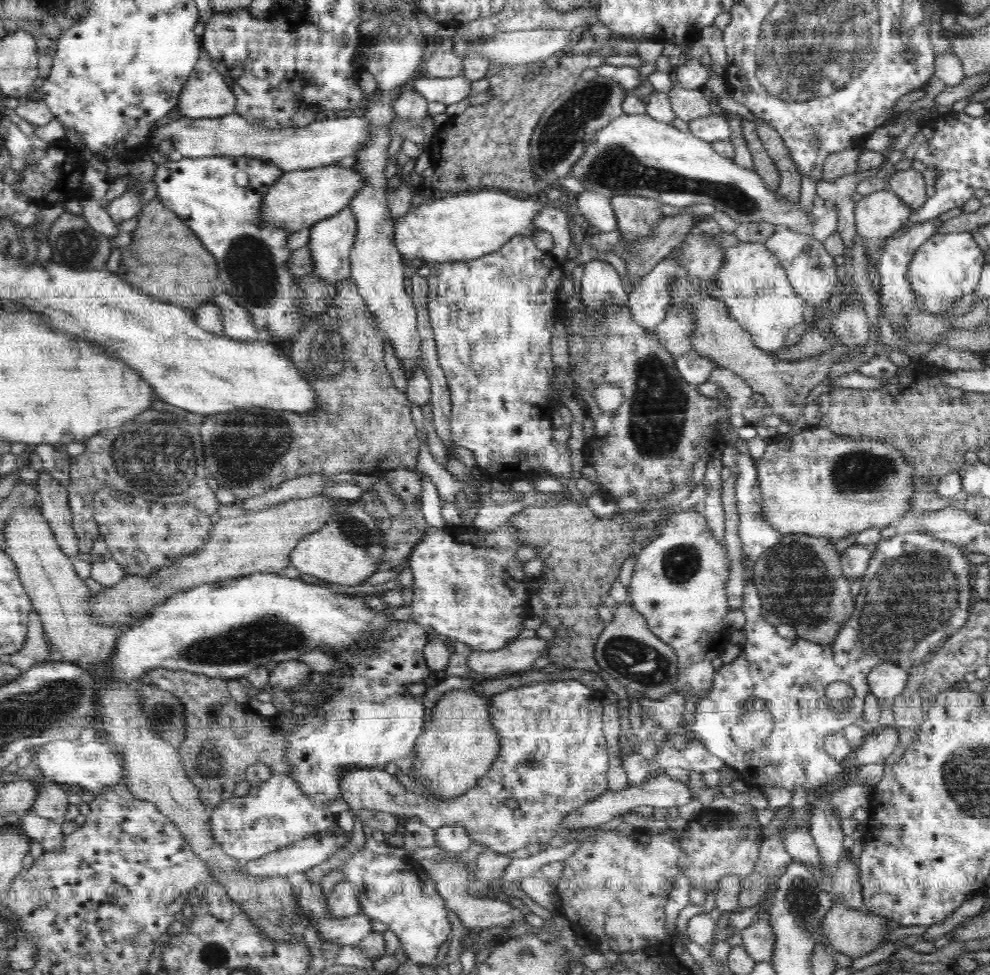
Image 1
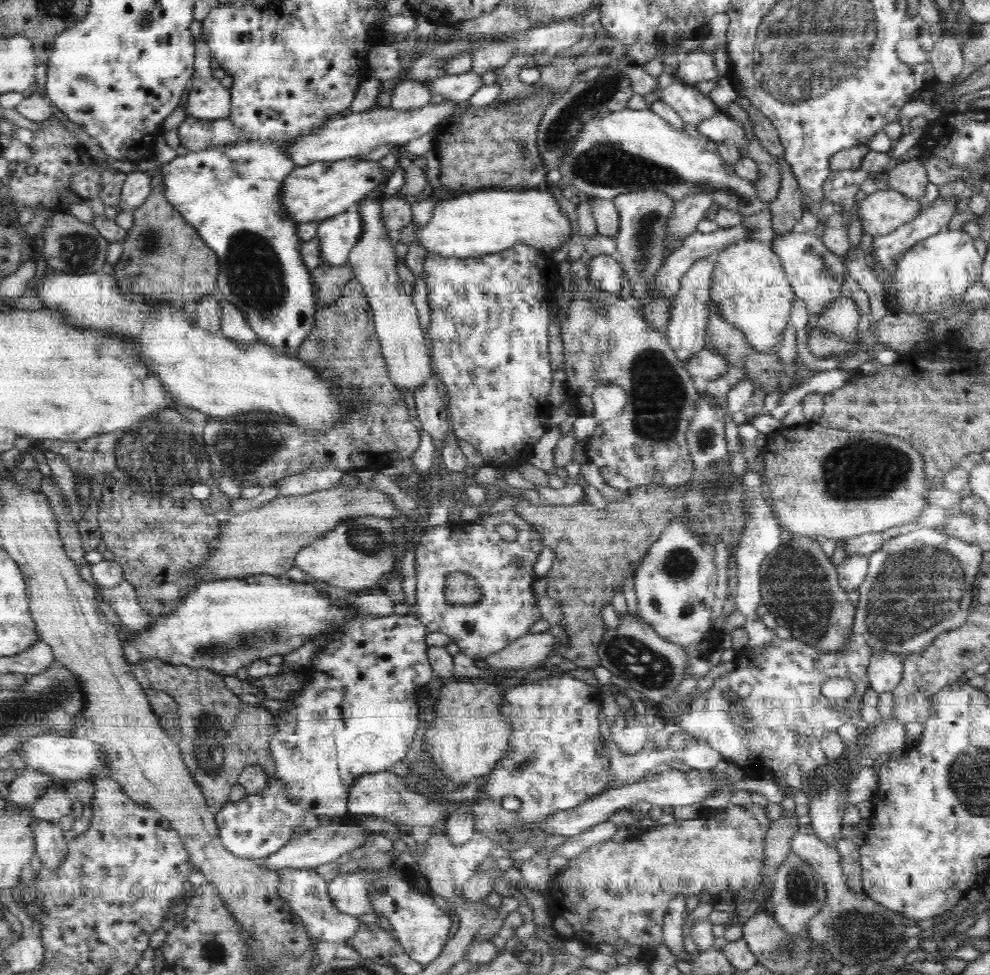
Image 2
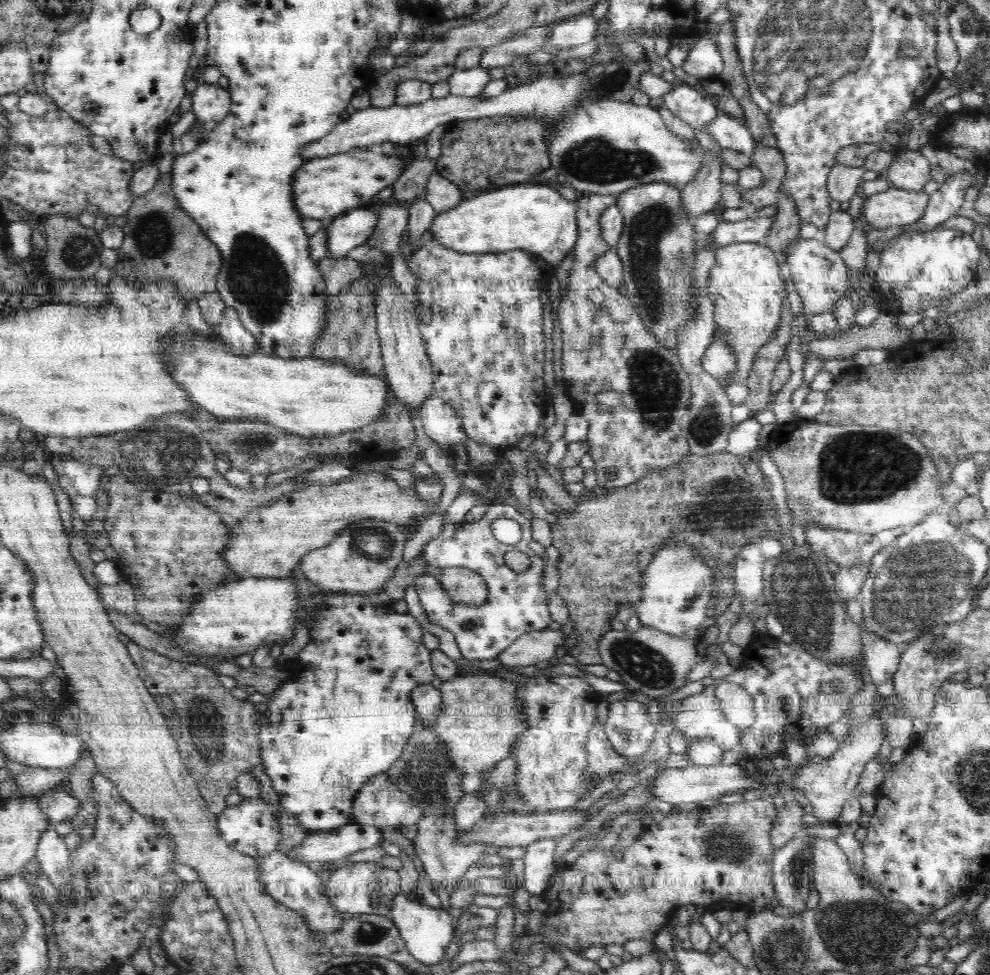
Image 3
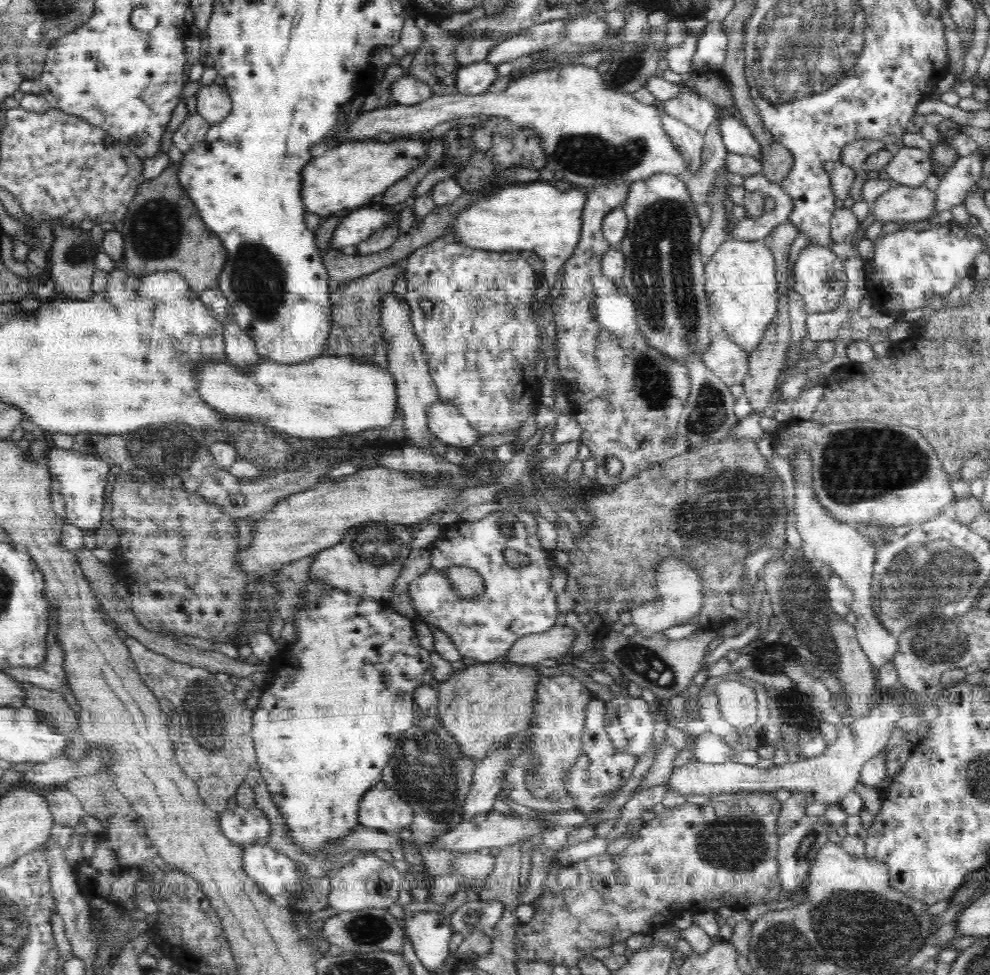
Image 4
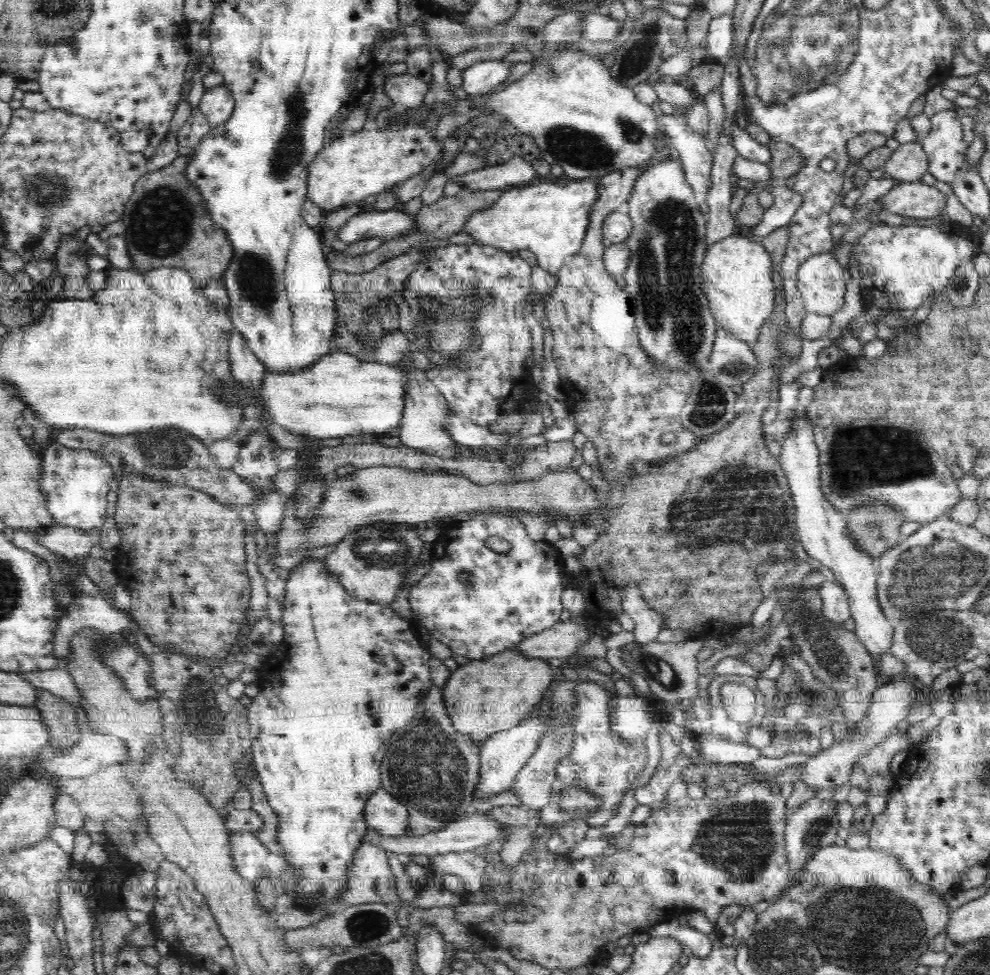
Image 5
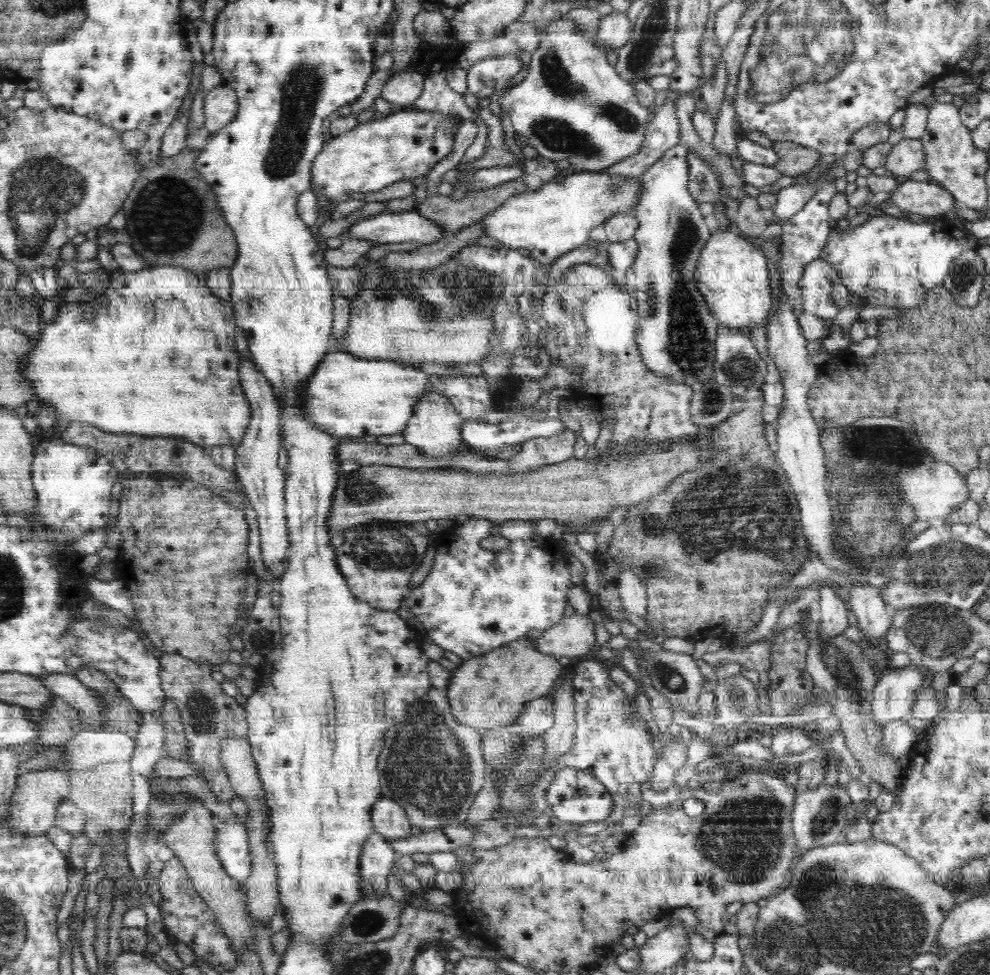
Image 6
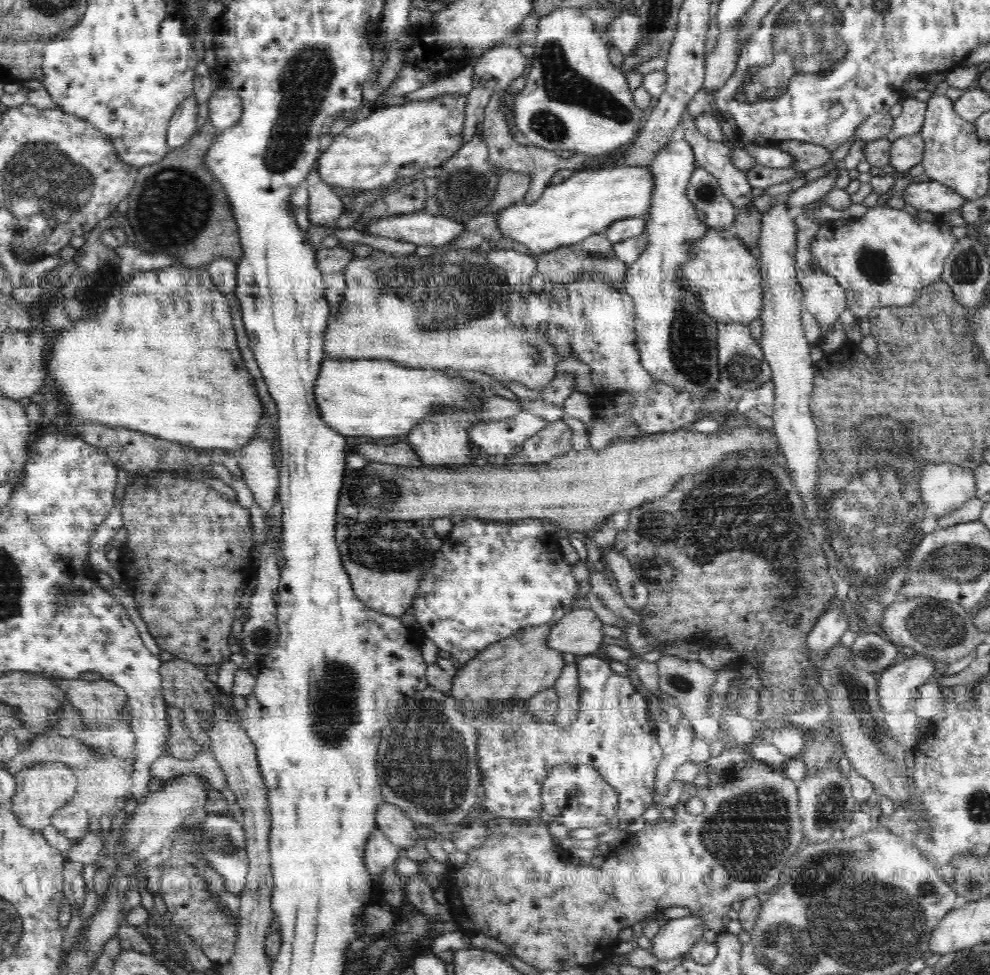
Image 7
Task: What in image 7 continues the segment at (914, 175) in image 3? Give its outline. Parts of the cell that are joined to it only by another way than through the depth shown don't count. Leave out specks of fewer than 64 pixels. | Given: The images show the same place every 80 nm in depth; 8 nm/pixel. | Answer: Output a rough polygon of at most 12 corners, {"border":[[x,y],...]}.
{"border":[[920,134],[891,142],[890,166],[905,175],[922,163]]}

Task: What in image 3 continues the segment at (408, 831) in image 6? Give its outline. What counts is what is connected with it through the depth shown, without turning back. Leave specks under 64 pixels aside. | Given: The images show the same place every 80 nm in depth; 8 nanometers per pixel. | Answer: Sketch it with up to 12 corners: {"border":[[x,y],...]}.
{"border":[[382,773],[356,794],[354,822],[418,824],[424,809]]}

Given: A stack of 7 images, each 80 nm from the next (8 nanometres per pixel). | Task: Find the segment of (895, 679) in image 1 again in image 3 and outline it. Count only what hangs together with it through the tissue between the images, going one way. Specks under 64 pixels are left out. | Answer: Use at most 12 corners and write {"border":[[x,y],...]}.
{"border":[[863,629],[872,684],[893,681],[902,649]]}

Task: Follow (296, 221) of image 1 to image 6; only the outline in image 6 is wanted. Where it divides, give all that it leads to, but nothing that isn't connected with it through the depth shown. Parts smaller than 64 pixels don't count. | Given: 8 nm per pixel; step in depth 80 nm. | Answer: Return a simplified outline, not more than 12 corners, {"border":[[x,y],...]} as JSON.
{"border":[[416,107],[329,137],[311,188],[337,204],[419,181],[459,123]]}

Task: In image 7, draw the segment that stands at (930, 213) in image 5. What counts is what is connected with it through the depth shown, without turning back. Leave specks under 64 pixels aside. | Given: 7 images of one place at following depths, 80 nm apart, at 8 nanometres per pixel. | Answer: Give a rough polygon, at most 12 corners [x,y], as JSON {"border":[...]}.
{"border":[[933,180],[910,184],[900,196],[907,209],[944,214],[967,202]]}

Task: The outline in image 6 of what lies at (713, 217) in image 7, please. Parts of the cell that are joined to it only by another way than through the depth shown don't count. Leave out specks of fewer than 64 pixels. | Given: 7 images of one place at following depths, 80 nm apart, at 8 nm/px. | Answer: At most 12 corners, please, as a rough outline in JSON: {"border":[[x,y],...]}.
{"border":[[696,151],[687,152],[689,192],[716,204],[721,185]]}

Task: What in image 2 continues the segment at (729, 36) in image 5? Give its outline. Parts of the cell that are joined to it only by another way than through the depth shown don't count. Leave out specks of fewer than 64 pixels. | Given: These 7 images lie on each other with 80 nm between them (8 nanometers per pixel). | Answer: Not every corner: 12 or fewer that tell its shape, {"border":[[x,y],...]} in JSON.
{"border":[[713,54],[682,56],[677,81],[693,86],[718,77]]}

